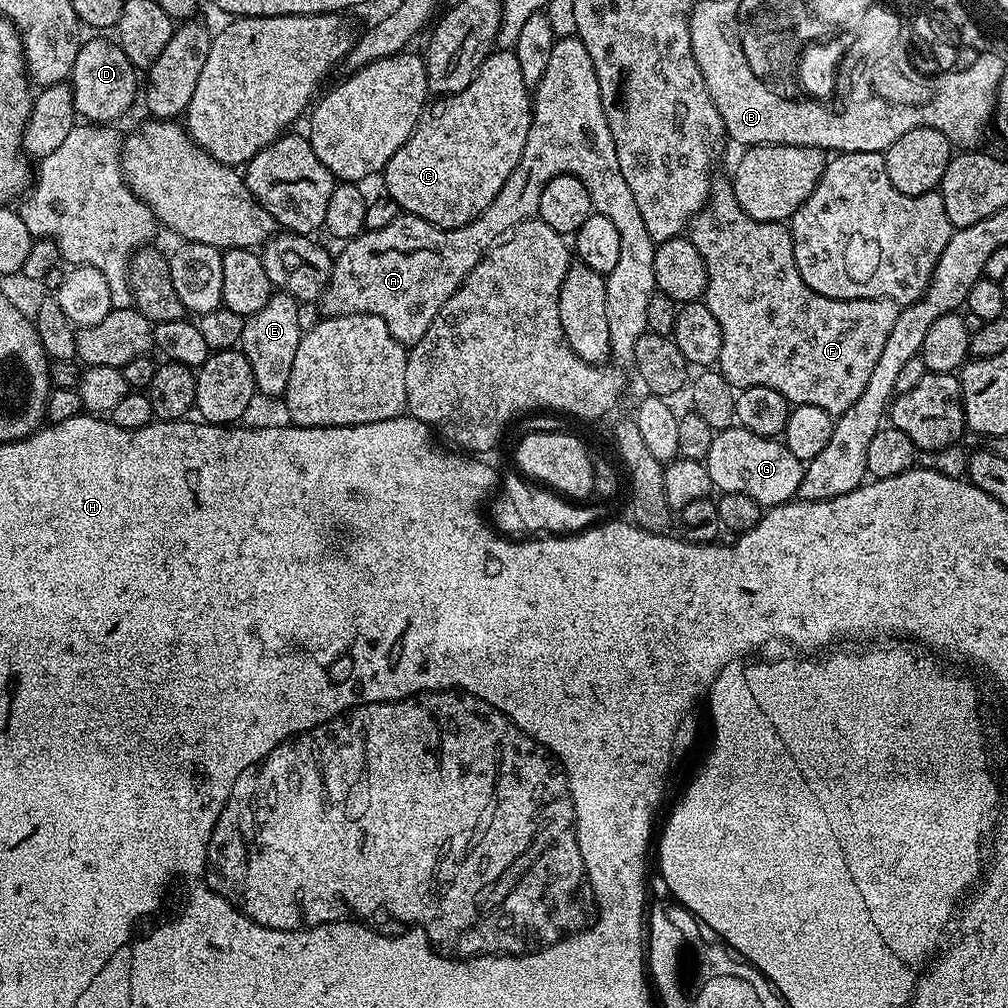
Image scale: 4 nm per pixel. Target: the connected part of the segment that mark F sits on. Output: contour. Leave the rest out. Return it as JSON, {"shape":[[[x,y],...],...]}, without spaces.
{"shape":[[[728,178],[713,183],[704,209],[692,219],[690,239],[698,254],[702,254],[702,262],[706,262],[708,285],[702,302],[710,314],[718,318],[718,326],[722,326],[718,371],[733,388],[766,386],[778,390],[789,405],[818,406],[818,410],[826,410],[833,418],[850,410],[850,406],[862,398],[862,390],[866,390],[866,382],[870,382],[870,373],[882,355],[886,338],[890,338],[901,305],[893,300],[831,300],[810,290],[810,286],[802,282],[802,274],[798,274],[794,262],[791,231],[783,223],[771,224],[750,218],[750,214],[738,206]]]}

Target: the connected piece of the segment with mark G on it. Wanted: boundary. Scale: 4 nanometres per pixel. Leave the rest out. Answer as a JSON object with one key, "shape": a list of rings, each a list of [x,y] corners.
{"shape":[[[739,426],[719,429],[713,435],[706,463],[713,489],[721,493],[746,494],[746,498],[754,498],[754,502],[762,506],[789,503],[804,481],[805,461],[794,458],[784,443]]]}

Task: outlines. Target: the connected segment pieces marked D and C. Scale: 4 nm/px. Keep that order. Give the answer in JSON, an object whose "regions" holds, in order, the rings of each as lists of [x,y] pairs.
{"regions":[[[[85,39],[78,50],[78,58],[74,58],[74,66],[70,77],[77,117],[93,124],[111,125],[116,122],[119,116],[124,116],[131,110],[132,103],[136,100],[136,76],[138,76],[138,69],[132,65],[130,58],[126,58],[126,54],[121,50],[115,39]]],[[[494,50],[482,62],[474,82],[453,96],[441,96],[425,104],[424,113],[410,138],[386,162],[382,179],[383,191],[400,207],[401,213],[417,216],[439,228],[461,228],[498,198],[498,190],[506,186],[506,178],[518,166],[526,146],[526,134],[532,125],[530,85],[518,66],[515,51]]]]}

